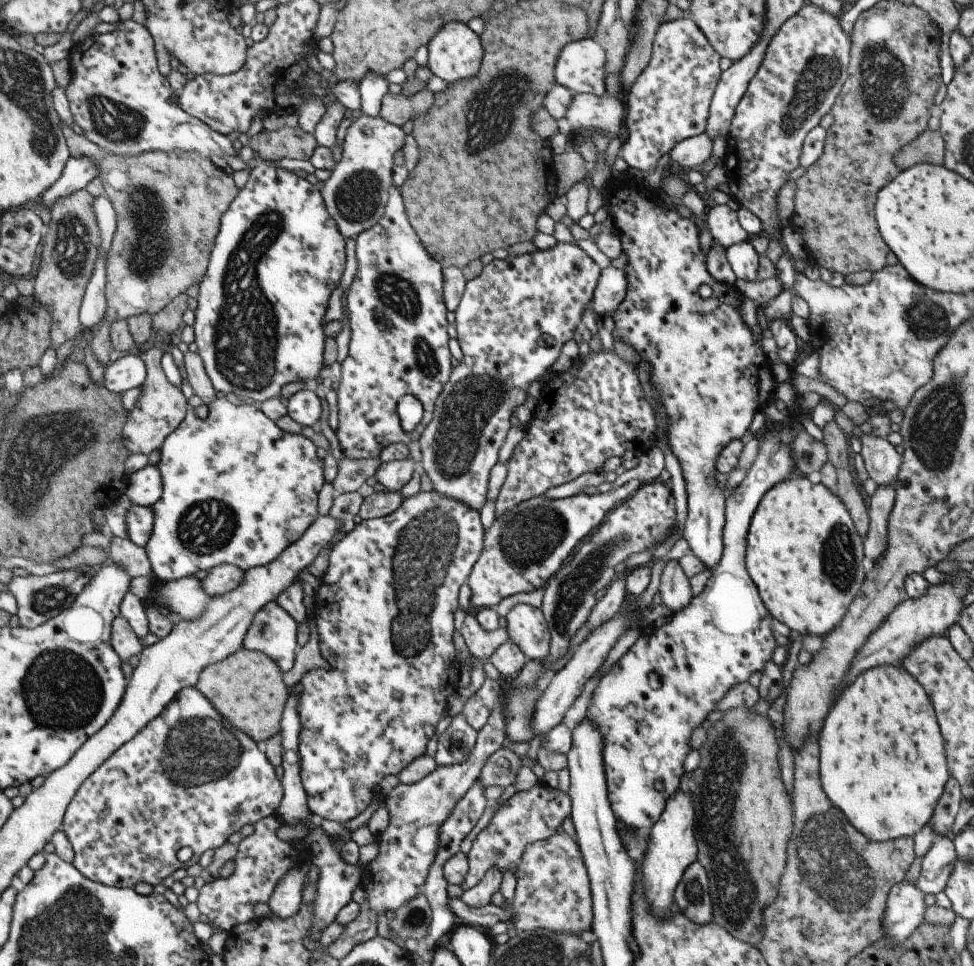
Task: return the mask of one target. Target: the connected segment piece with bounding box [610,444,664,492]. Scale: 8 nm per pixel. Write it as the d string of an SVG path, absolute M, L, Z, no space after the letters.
M653 444L652 448L645 453L637 455L639 463L635 468L625 470L611 483L611 492L623 486L630 479L638 480L639 483L651 483L658 480L659 473L663 470L663 456L661 450Z

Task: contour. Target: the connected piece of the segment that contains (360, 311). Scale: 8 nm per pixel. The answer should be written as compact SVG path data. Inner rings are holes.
M392 184L388 189L388 198L384 205L384 212L381 219L369 229L362 231L357 238L355 238L355 262L357 263L357 272L353 274L353 281L347 288L343 295L344 307L349 310L349 330L351 331L351 338L349 338L349 351L347 352L347 358L340 362L341 374L338 379L335 380L334 388L337 392L337 430L335 435L341 453L350 460L362 460L362 459L373 459L378 458L379 452L388 445L401 442L406 446L408 442L417 441L418 437L422 434L424 427L431 421L433 406L438 395L441 393L442 387L447 383L449 374L451 373L451 364L449 364L450 353L448 350L447 342L449 336L446 334L447 322L445 309L442 300L442 279L441 272L442 268L439 267L437 262L431 259L431 256L427 254L425 248L421 245L419 238L415 235L413 228L407 221L404 205L400 190L395 188ZM404 396L413 396L422 405L422 418L419 424L413 428L410 432L403 431L400 426L396 414L396 403Z

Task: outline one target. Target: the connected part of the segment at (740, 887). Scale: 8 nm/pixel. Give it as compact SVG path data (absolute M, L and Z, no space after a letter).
M752 708L728 709L721 716L720 720L711 723L706 729L707 739L703 746L696 750L698 753L698 764L691 769L689 778L690 800L694 803L694 840L696 845L696 862L699 862L706 873L708 879L708 896L710 899L710 910L712 922L731 934L736 940L756 948L760 940L760 930L762 926L761 910L767 907L775 896L779 876L784 872L786 862L786 843L792 832L792 807L790 794L785 792L785 786L781 781L779 762L777 761L778 746L775 742L775 734L769 720L765 716L755 714Z

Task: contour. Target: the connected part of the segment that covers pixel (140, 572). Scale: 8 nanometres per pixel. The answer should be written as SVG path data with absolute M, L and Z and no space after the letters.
M112 536L109 549L109 559L119 568L123 568L130 579L147 576L152 572L143 547L138 547L128 539Z

